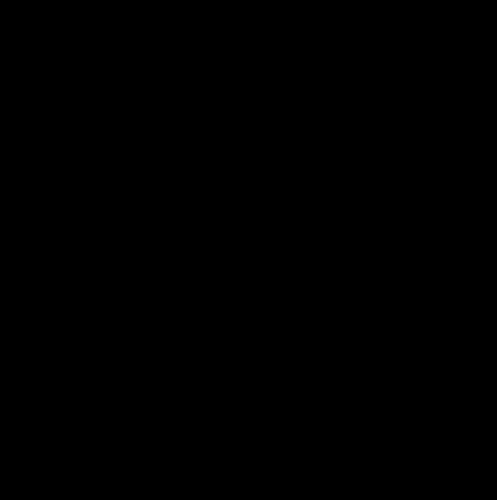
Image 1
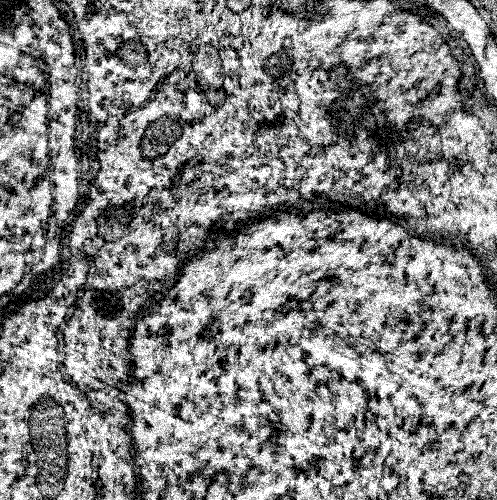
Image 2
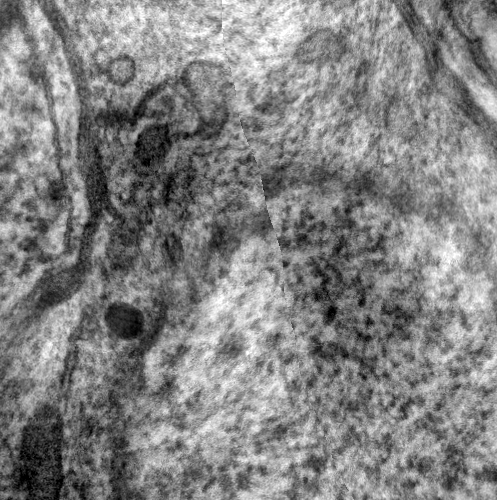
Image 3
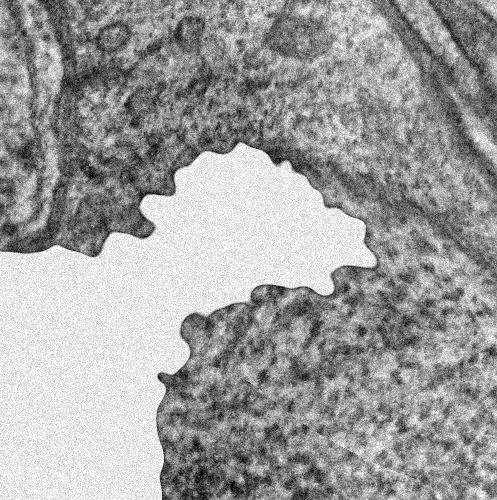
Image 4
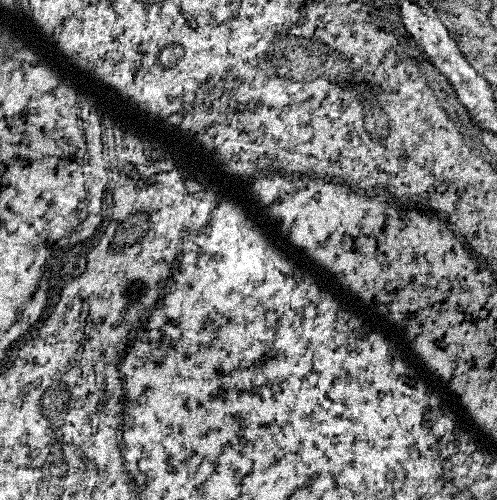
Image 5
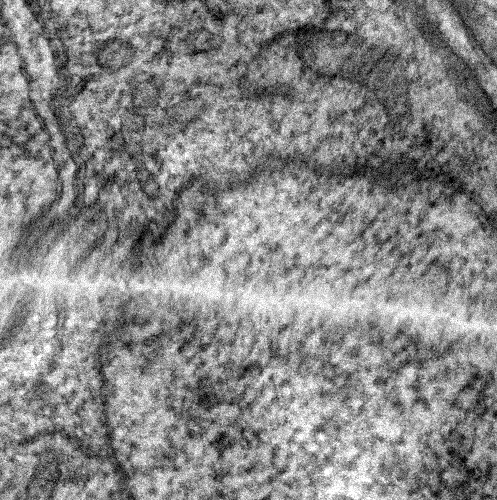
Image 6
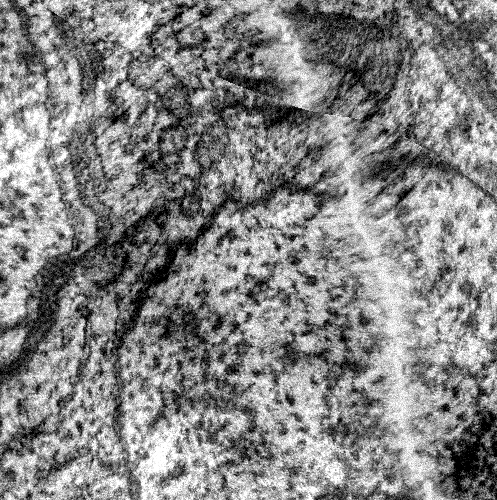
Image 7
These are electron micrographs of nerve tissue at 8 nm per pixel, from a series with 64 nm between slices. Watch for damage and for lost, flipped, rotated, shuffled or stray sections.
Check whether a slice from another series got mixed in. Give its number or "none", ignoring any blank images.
none

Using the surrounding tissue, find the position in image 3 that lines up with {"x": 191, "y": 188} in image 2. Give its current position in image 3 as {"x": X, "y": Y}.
{"x": 184, "y": 203}

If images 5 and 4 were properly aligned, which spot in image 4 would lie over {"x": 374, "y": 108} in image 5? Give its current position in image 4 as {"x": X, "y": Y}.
{"x": 370, "y": 90}

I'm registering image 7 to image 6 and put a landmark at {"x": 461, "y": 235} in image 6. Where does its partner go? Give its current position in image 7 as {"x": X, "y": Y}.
{"x": 488, "y": 257}

